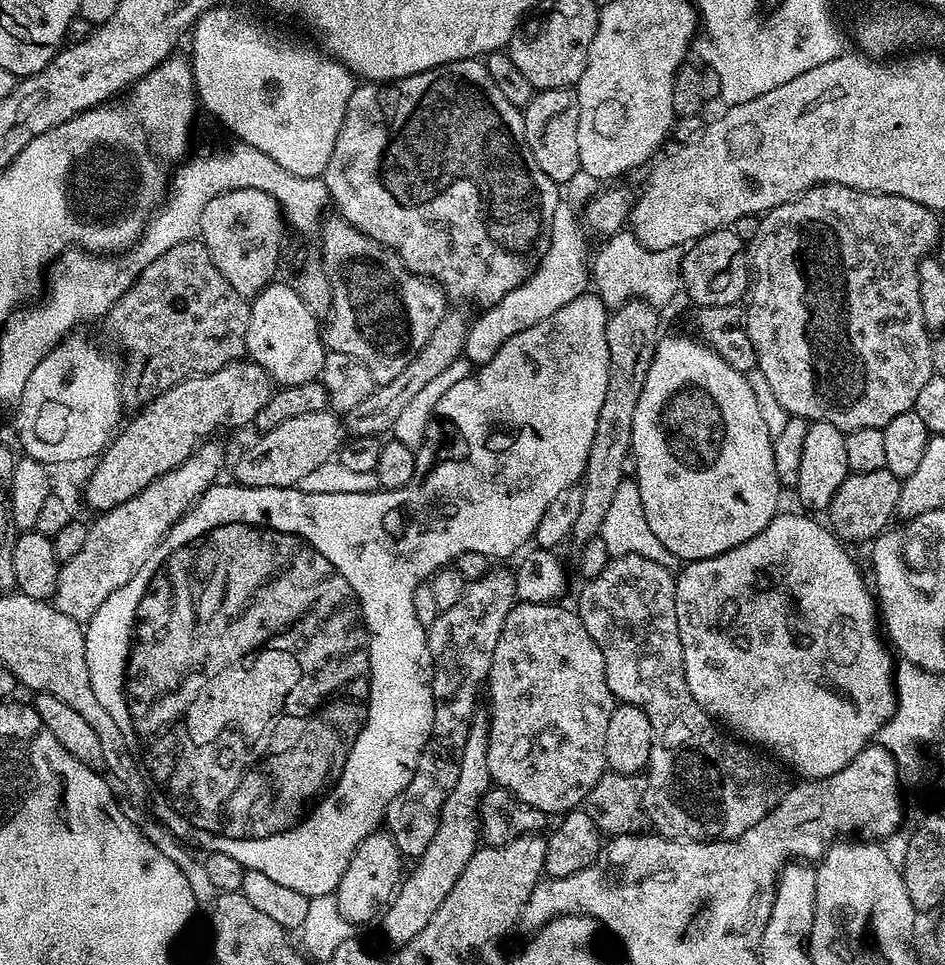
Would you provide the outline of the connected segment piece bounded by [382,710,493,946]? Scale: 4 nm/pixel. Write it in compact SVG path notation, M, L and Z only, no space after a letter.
M478 710L472 716L470 734L462 750L462 762L458 766L458 782L450 790L438 822L438 831L430 846L415 861L412 873L405 875L398 885L398 891L383 909L384 936L395 946L403 946L422 931L422 926L430 922L434 910L446 902L446 894L454 890L454 882L466 870L466 862L475 854L482 840L480 831L480 800L493 787L488 761L488 713Z

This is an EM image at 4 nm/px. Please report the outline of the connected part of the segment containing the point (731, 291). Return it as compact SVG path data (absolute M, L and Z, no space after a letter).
M731 227L708 232L692 241L680 260L680 278L683 291L700 308L739 305L750 288L750 261L746 241L738 238Z

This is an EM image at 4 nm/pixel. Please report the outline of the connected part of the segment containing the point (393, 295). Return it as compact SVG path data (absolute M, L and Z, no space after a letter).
M339 218L325 219L322 224L324 236L324 269L326 278L330 278L332 287L332 310L326 320L326 331L323 333L327 351L350 354L350 358L358 358L379 386L386 382L394 382L410 362L430 342L430 334L434 334L434 326L446 314L446 297L439 284L414 272L409 272L395 252L371 240L366 234L359 232L354 226Z

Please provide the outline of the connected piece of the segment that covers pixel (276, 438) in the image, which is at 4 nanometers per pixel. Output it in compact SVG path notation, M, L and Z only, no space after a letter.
M329 410L318 414L298 414L298 418L290 418L290 422L282 422L282 426L274 426L274 430L255 437L256 444L252 444L236 460L232 472L235 483L243 488L294 488L300 485L302 477L312 473L322 462L333 459L339 453L341 444L346 439L346 428L341 417Z

